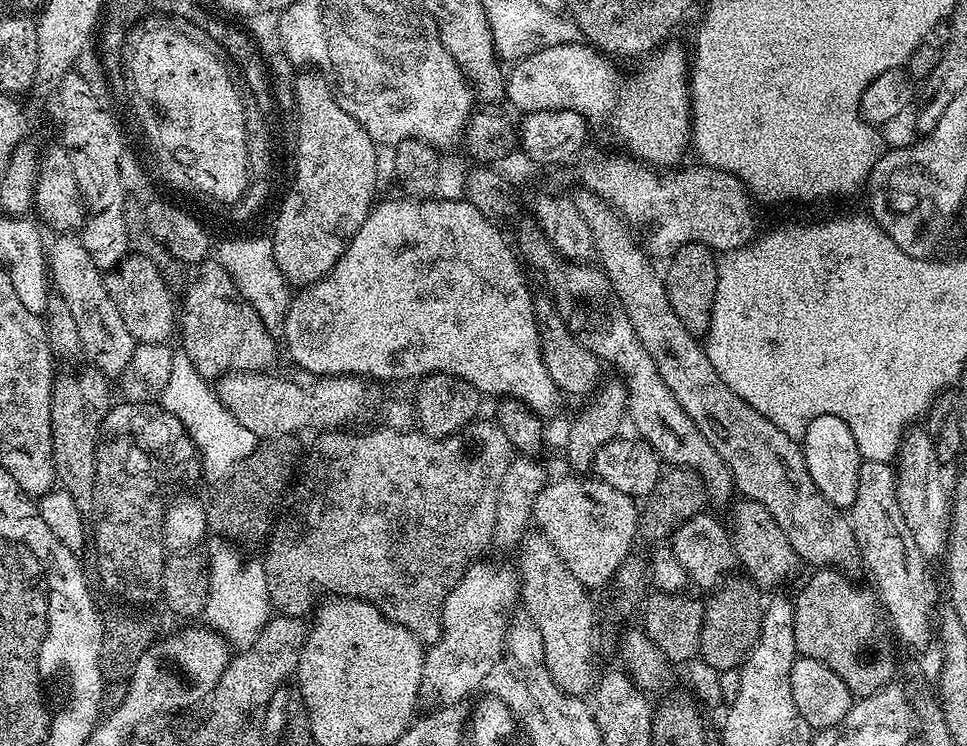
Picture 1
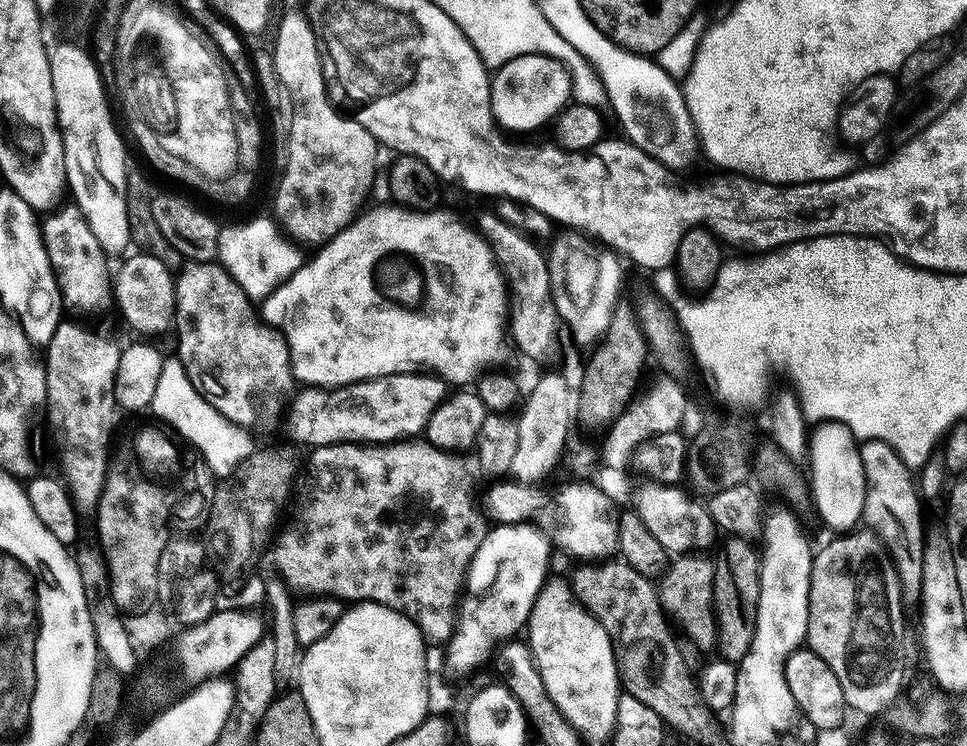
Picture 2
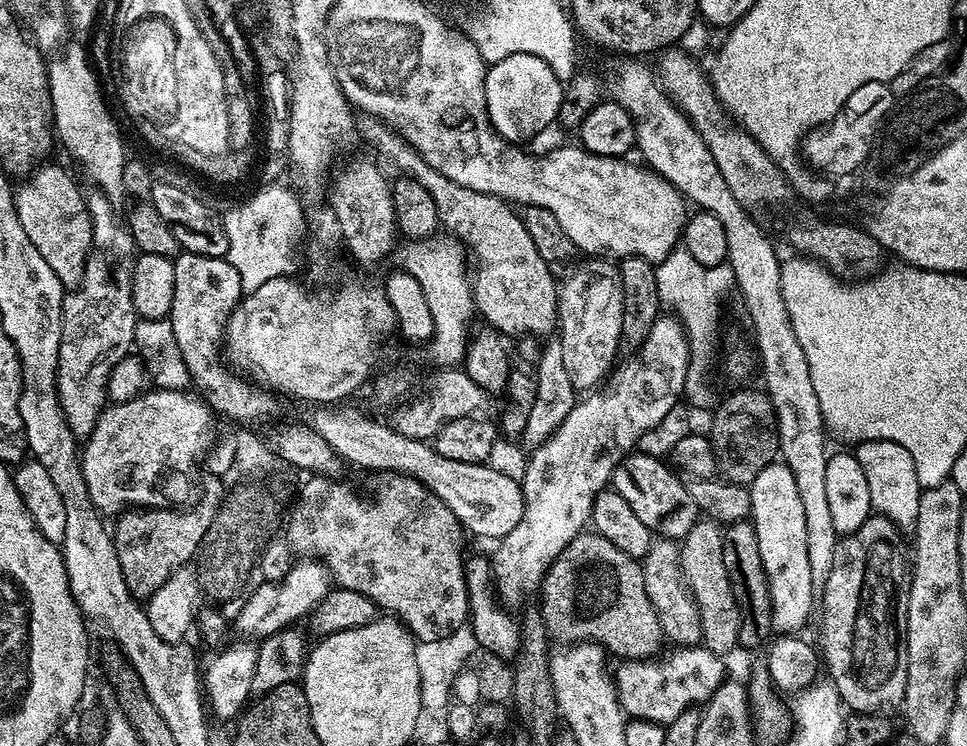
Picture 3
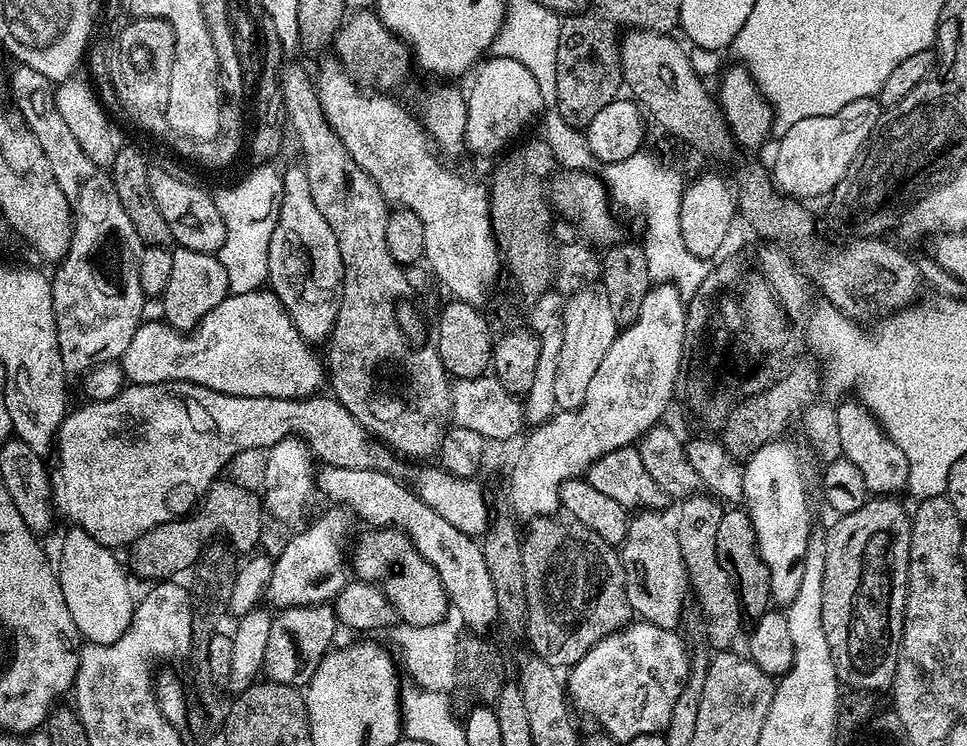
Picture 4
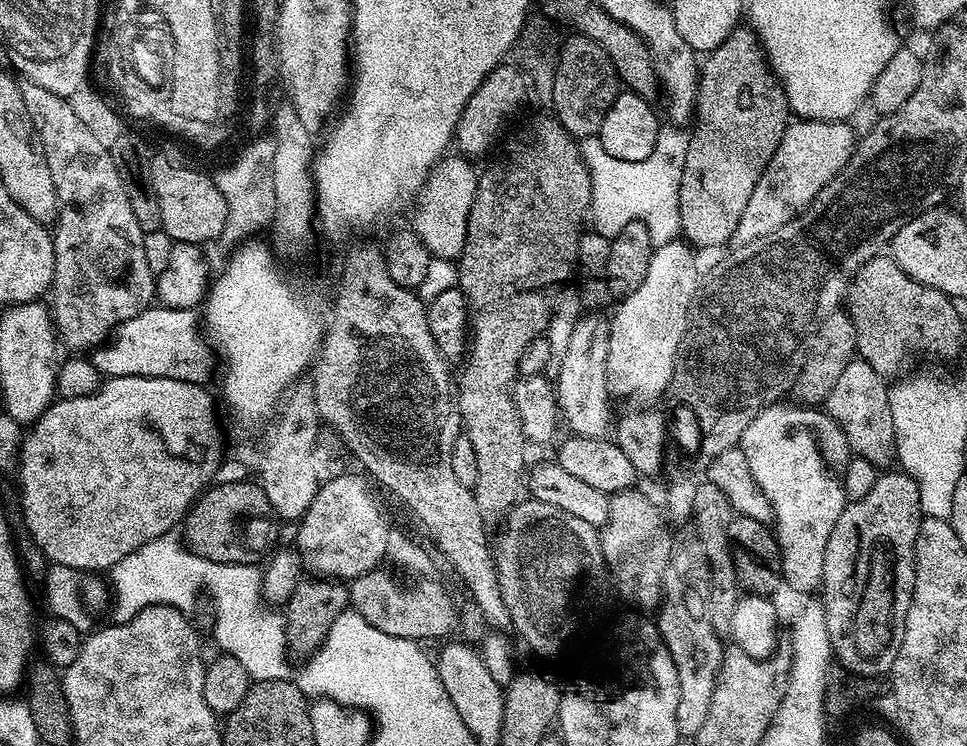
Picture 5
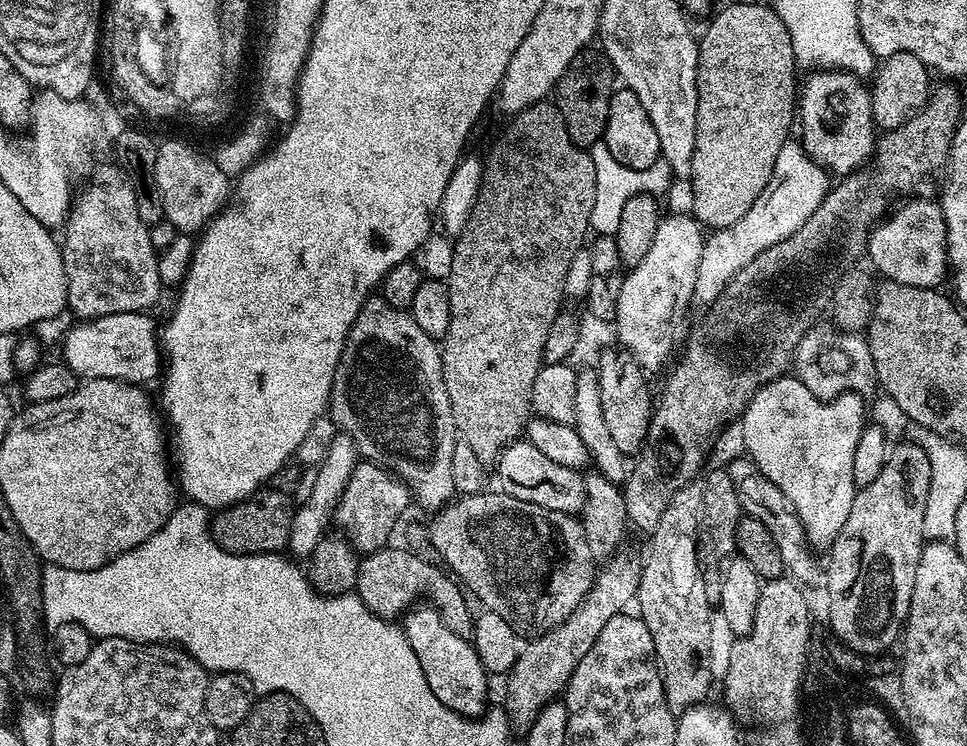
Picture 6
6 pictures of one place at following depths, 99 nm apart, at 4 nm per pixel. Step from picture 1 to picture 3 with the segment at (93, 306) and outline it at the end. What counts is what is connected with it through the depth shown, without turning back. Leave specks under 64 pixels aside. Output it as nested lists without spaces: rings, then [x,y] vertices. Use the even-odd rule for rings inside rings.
[[[41,163],[25,184],[15,185],[13,206],[34,249],[46,258],[46,266],[54,270],[64,288],[72,290],[83,280],[84,265],[89,263],[93,251],[92,216],[88,212],[85,193],[80,193],[67,170],[48,163]]]

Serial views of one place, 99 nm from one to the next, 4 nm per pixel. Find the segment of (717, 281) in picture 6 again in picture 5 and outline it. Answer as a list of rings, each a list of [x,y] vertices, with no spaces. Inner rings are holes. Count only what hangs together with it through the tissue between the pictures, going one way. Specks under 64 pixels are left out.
[[[803,118],[789,123],[782,134],[782,142],[778,142],[778,150],[774,150],[774,158],[770,158],[762,178],[758,178],[758,186],[754,186],[750,202],[746,202],[746,210],[742,210],[742,218],[732,235],[737,245],[774,234],[774,230],[786,226],[786,222],[800,215],[812,199],[846,167],[858,143],[857,133],[852,133],[850,125],[839,120]]]

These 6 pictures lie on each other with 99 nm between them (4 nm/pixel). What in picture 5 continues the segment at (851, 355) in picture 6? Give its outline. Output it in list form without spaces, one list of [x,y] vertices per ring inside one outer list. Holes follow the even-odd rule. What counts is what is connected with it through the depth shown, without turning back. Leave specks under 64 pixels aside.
[[[855,359],[842,370],[838,382],[826,399],[828,412],[840,423],[844,440],[855,455],[866,458],[878,470],[889,467],[896,460],[896,431],[888,405],[888,389],[884,377],[872,369],[865,360]]]

